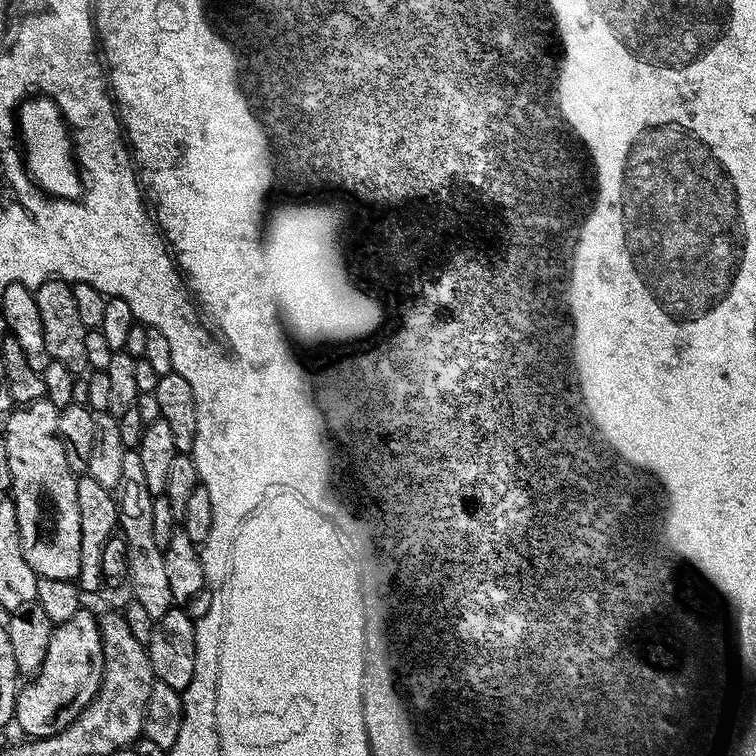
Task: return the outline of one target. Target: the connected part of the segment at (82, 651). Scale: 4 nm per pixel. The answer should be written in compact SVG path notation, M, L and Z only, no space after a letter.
M78 611L66 622L53 627L42 666L25 683L28 685L17 691L15 727L20 727L28 738L53 736L66 730L98 694L103 673L102 634L97 613Z

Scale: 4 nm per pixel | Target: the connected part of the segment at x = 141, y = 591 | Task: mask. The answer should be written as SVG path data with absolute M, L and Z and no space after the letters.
M125 451L122 458L122 478L120 485L114 490L116 509L118 510L119 535L126 542L126 550L130 558L130 586L132 599L138 606L143 606L146 614L155 622L162 618L162 614L169 612L174 601L170 594L170 585L166 582L166 562L164 549L154 542L154 506L150 489L146 486L146 477L142 471L142 458L138 458L136 451Z

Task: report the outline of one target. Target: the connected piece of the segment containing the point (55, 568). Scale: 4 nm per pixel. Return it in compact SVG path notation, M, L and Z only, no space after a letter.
M45 398L13 410L10 414L10 426L6 426L6 430L2 435L6 438L6 447L10 449L10 478L12 479L10 498L16 504L18 510L18 530L22 534L22 554L26 554L26 562L30 562L30 566L36 571L37 577L75 581L79 577L80 567L82 566L82 522L78 518L78 490L76 489L78 476L77 473L70 470L70 462L66 462L66 450L62 446L62 438L58 434L59 417L60 409L54 406L54 402L50 402Z

